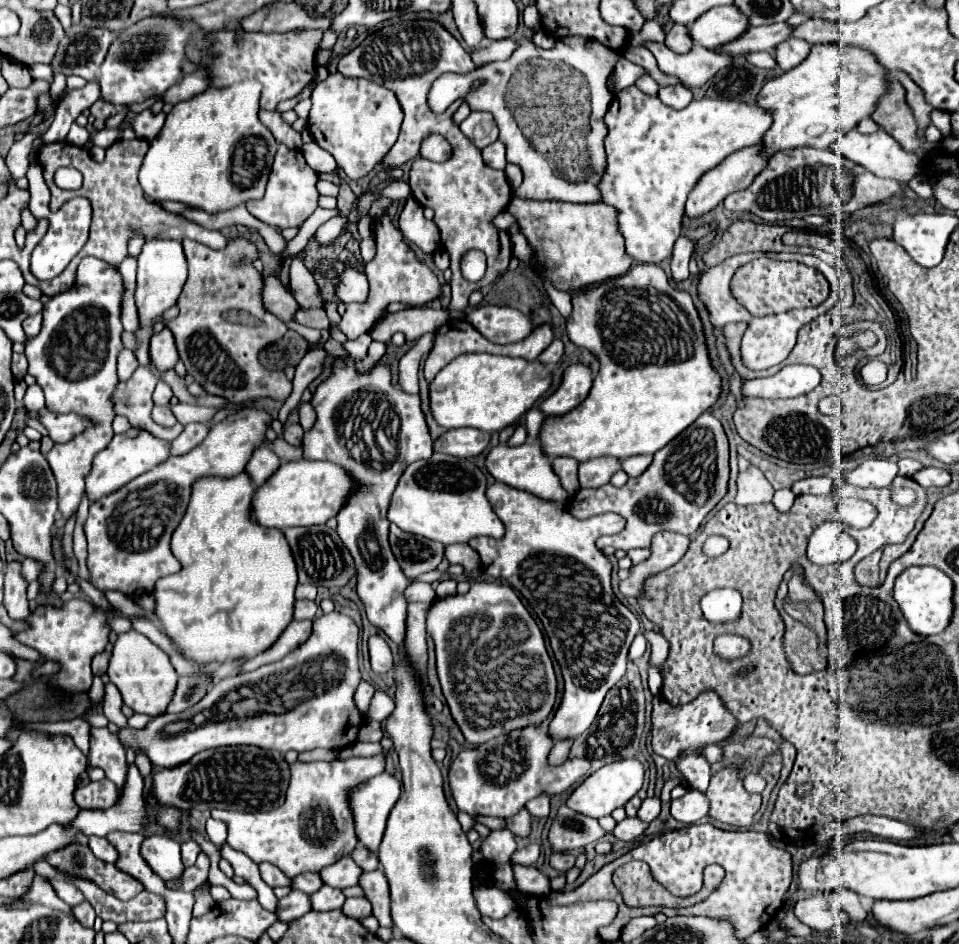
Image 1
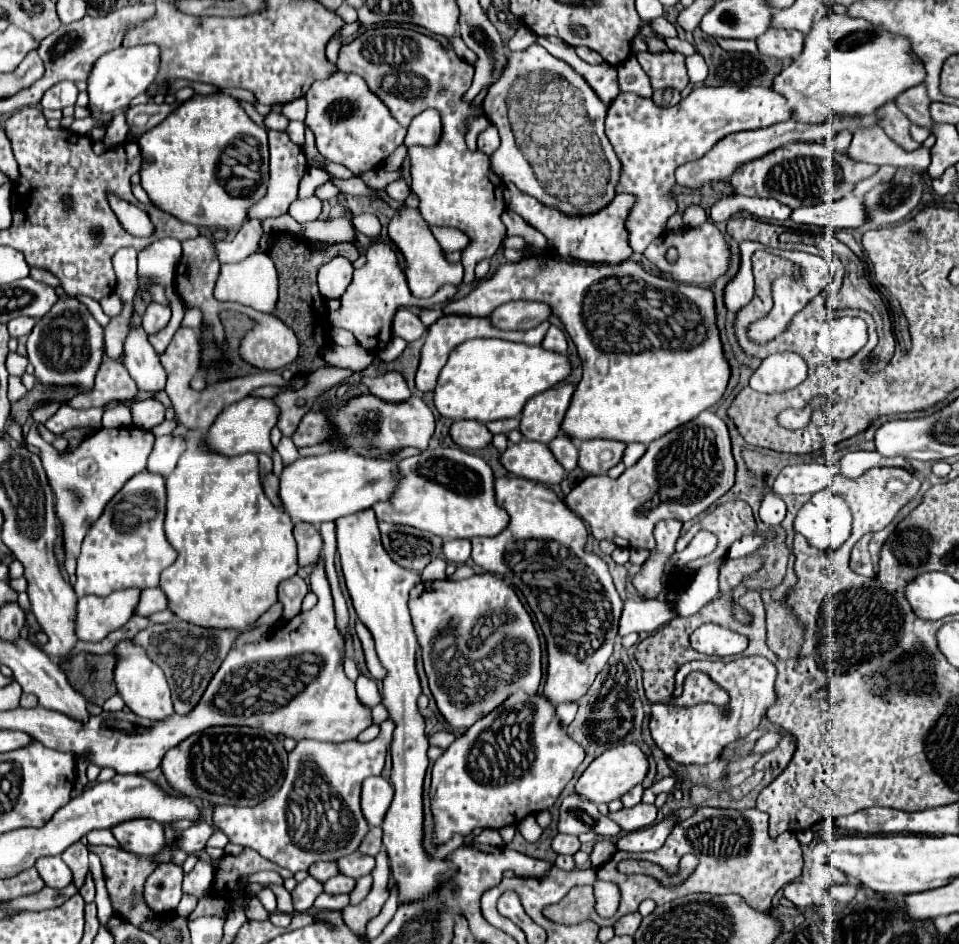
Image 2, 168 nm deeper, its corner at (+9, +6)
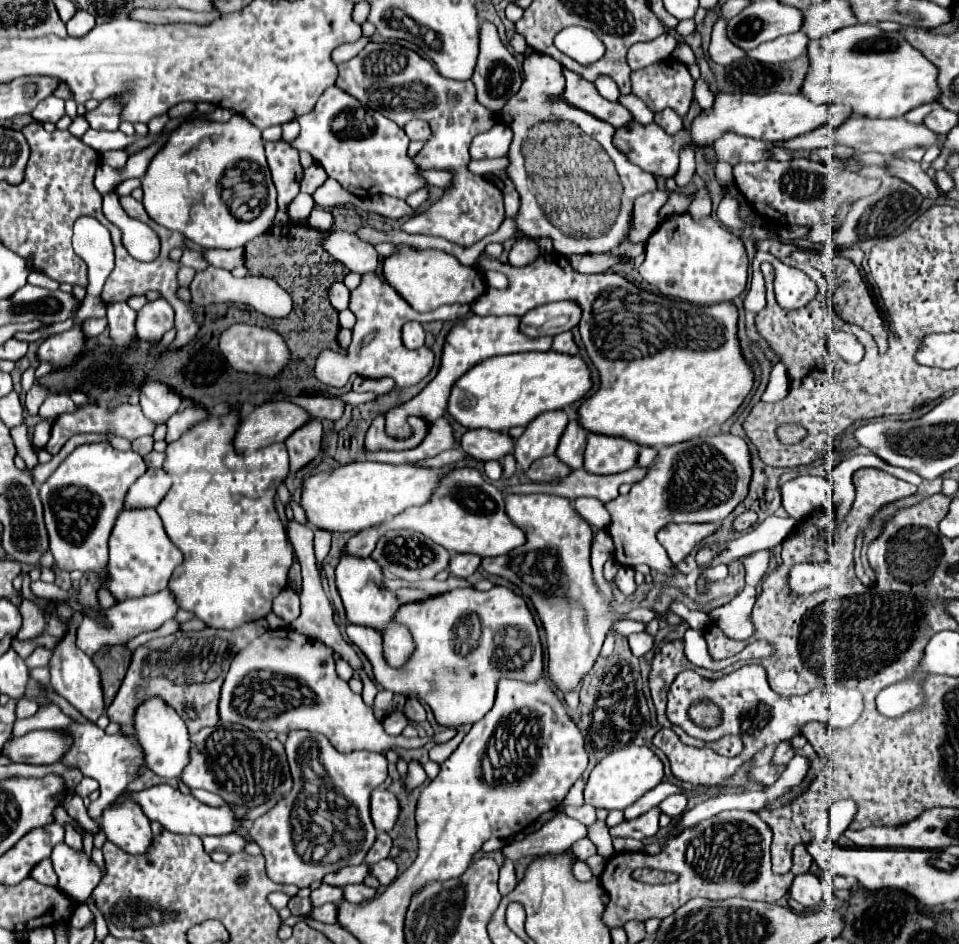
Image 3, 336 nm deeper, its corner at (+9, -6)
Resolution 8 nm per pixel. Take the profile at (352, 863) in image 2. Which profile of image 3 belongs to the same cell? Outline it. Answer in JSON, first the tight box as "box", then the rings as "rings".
{"box":[369,858,397,886],"rings":[[[387,858],[383,862],[377,862],[377,864],[371,864],[369,866],[369,876],[375,876],[381,882],[381,886],[389,886],[397,876],[397,864],[391,858]]]}

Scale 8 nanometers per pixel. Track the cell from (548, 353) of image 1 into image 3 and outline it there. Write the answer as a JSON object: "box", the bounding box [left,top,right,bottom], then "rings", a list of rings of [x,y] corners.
{"box":[551,332,579,356],"rings":[[[571,332],[557,334],[557,336],[553,338],[553,346],[551,346],[551,350],[553,350],[553,352],[561,352],[561,354],[571,354],[571,356],[575,356],[575,354],[579,352],[577,346],[575,346],[575,342],[573,342]]]}

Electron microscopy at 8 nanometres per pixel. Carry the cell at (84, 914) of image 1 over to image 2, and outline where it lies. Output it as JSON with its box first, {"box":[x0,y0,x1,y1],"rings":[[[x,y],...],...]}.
{"box":[61,842,89,888],"rings":[[[75,842],[73,846],[69,846],[69,848],[61,854],[63,862],[65,862],[65,864],[71,868],[71,872],[73,872],[73,882],[75,882],[77,888],[83,886],[85,876],[87,876],[87,870],[89,870],[87,854],[89,854],[89,850],[87,850],[87,846],[81,844],[81,842]]]}

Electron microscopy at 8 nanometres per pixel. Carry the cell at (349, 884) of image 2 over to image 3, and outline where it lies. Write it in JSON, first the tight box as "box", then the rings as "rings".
{"box":[343,884,377,904],"rings":[[[349,884],[343,888],[343,900],[351,902],[351,904],[363,904],[367,900],[371,900],[377,894],[377,890],[367,888],[365,884]]]}

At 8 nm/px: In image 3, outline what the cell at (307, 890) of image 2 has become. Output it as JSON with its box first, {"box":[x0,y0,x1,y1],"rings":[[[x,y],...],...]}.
{"box":[311,884,343,908],"rings":[[[321,884],[317,890],[311,892],[311,906],[317,908],[317,906],[323,906],[327,902],[339,902],[343,898],[343,888],[335,888],[335,886],[327,886],[327,884]]]}

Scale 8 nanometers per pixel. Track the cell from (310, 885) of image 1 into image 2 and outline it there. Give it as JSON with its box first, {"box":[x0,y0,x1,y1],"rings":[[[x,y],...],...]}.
{"box":[309,862,339,882],"rings":[[[317,862],[315,866],[309,868],[309,874],[319,882],[327,882],[329,878],[339,874],[339,868],[337,868],[337,862]]]}

